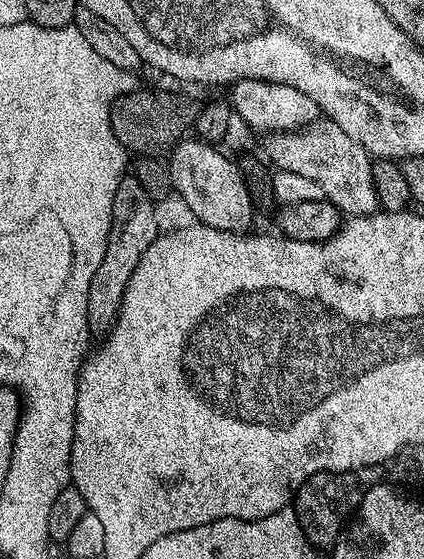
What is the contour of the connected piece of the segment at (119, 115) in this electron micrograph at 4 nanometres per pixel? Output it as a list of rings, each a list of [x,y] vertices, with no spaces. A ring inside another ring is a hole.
[[[140,88],[134,93],[126,93],[111,106],[111,126],[113,133],[124,149],[132,154],[140,153],[143,159],[159,159],[162,153],[184,140],[183,133],[195,123],[196,106],[174,97],[171,93],[154,93],[151,89]],[[135,152],[135,153],[134,153]]]

